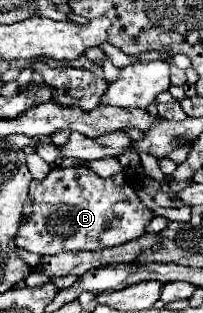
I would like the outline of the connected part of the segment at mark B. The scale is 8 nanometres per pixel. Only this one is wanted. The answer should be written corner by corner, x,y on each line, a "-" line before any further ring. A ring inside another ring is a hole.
54,166
44,180
32,180
32,214
16,234
16,246
36,254
58,254
72,250
102,250
140,238
154,212
138,198
138,178
116,174
102,178
88,166

